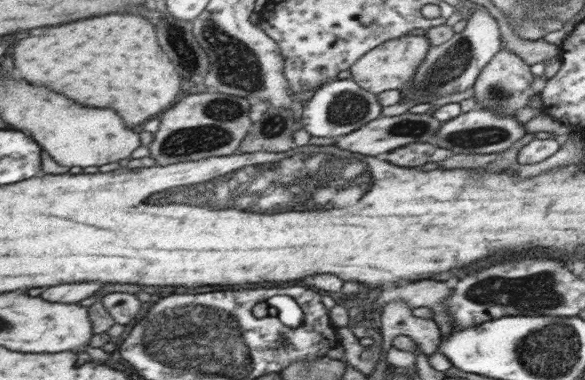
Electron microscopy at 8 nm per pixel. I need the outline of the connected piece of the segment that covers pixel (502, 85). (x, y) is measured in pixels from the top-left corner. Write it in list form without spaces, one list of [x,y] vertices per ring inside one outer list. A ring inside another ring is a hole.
[[[500,50],[478,75],[473,86],[474,100],[477,102],[477,106],[481,108],[515,116],[515,112],[519,108],[530,106],[532,97],[541,95],[540,92],[534,92],[532,89],[534,78],[535,75],[530,71],[530,65],[526,64],[517,54],[509,50]]]

